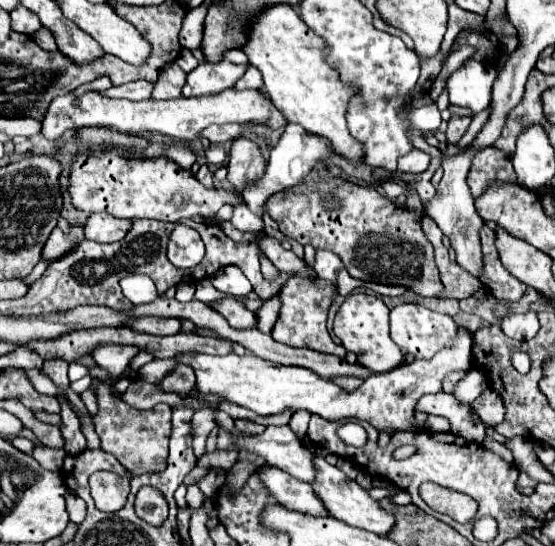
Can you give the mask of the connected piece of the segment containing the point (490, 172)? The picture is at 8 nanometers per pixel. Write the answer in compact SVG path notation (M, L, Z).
M488 147L488 149L480 151L478 157L474 157L474 163L472 163L470 175L468 175L468 187L470 187L472 195L480 195L482 187L486 187L486 183L490 179L516 181L508 155L504 155L496 147Z

